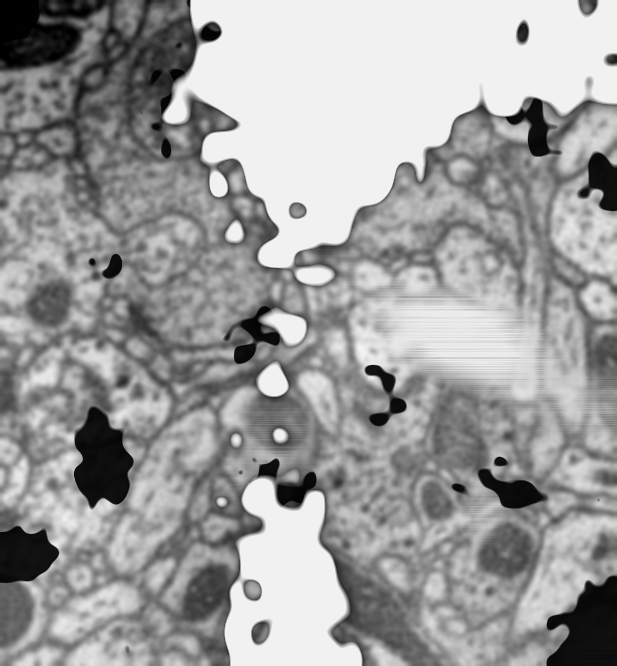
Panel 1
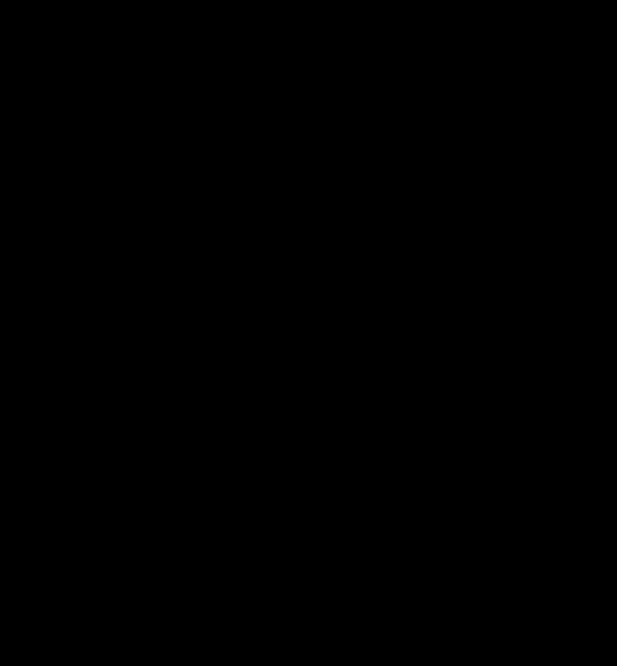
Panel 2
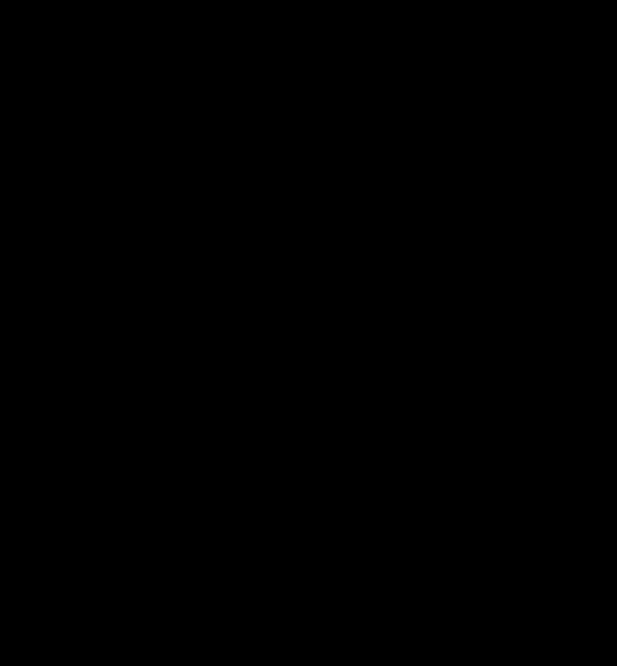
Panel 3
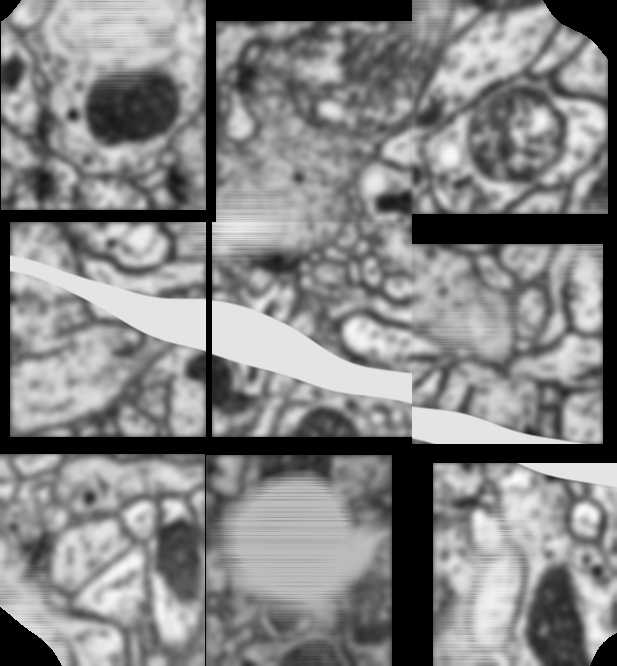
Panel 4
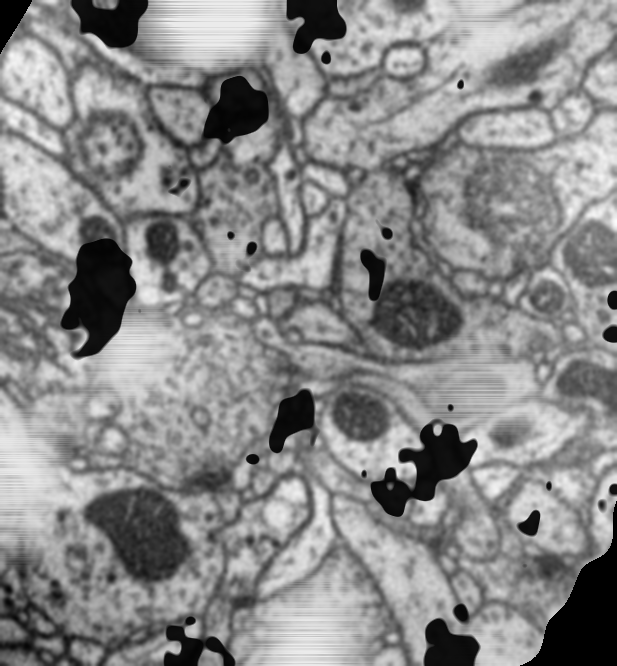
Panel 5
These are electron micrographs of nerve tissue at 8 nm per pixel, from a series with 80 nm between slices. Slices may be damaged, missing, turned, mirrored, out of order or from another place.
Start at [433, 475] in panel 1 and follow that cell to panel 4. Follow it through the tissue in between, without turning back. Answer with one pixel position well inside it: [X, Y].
[282, 615]

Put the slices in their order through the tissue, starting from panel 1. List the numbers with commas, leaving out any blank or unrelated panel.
1, 4, 5

